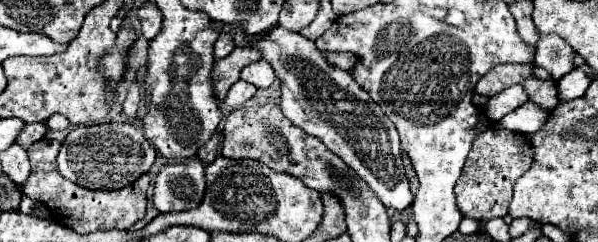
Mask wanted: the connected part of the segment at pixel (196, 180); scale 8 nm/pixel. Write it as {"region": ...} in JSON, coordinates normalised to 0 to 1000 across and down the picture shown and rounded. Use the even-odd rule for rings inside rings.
{"region":[[[333,657],[293,674],[269,698],[259,748],[256,847],[269,880],[326,864],[343,806],[343,715]]]}

